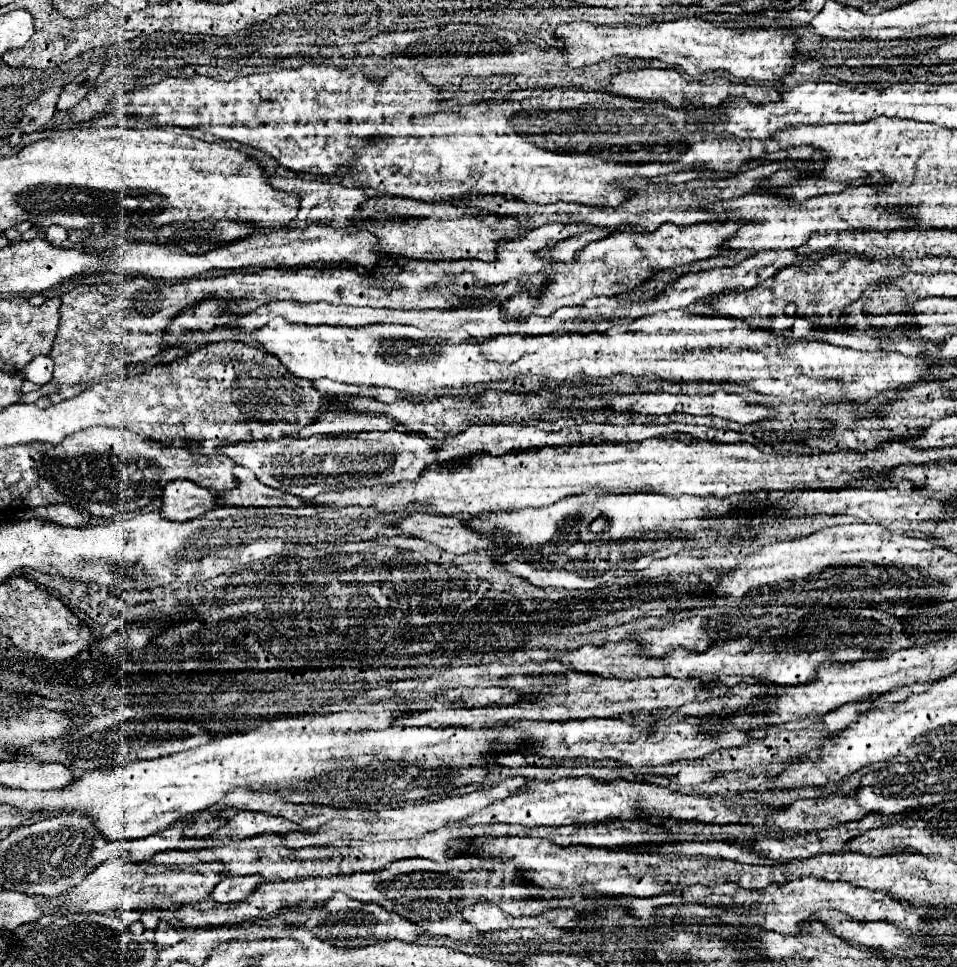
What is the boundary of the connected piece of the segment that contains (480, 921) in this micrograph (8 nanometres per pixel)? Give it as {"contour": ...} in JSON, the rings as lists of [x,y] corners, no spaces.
{"contour":[[[477,904],[477,906],[466,907],[462,910],[462,916],[465,920],[473,922],[476,930],[507,930],[507,928],[523,928],[523,926],[533,926],[533,916],[525,916],[525,918],[513,918],[505,912],[501,912],[497,906],[493,904]]]}

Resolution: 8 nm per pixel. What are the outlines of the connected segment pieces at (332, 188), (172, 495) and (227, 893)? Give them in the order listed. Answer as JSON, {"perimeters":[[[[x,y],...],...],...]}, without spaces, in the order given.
{"perimeters":[[[[311,180],[311,182],[319,184],[319,190],[315,186],[313,192],[301,196],[299,214],[295,218],[295,224],[291,224],[291,228],[305,226],[303,220],[327,222],[337,228],[355,226],[353,214],[361,208],[359,204],[369,200],[365,190],[345,188],[341,184],[325,184],[325,182],[317,182],[317,180]]],[[[173,480],[163,488],[161,514],[169,520],[185,522],[199,518],[219,506],[219,496],[191,480]]],[[[253,874],[253,876],[233,876],[233,878],[223,878],[211,892],[211,898],[215,902],[243,902],[247,900],[249,892],[261,884],[263,876]]]]}

